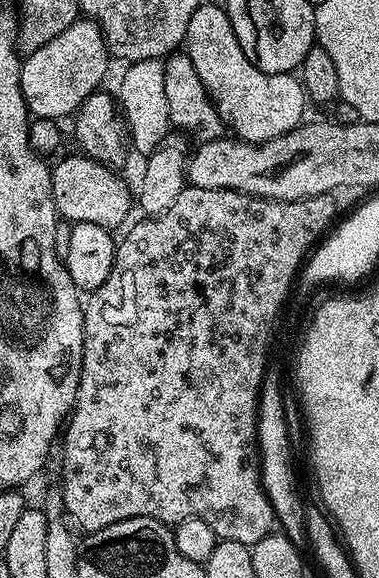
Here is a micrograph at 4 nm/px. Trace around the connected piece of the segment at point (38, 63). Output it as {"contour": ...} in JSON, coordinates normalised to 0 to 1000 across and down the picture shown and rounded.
{"contour":[[[208,35],[193,38],[148,69],[127,69],[116,83],[58,100],[53,159],[63,163],[69,187],[90,204],[182,206],[232,164],[251,161],[280,135],[280,119],[296,109],[296,95],[280,85],[269,52],[256,38]]]}

